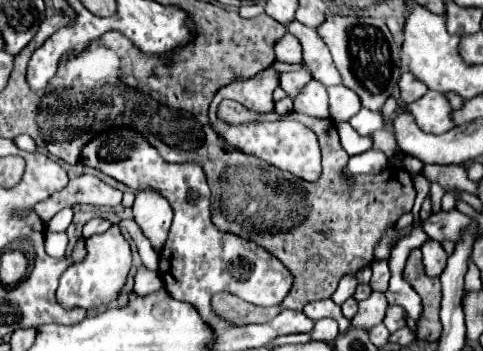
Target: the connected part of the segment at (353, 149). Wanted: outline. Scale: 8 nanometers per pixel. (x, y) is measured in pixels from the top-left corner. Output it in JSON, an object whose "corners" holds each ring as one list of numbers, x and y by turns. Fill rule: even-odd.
{"corners":[[342,121,342,127,338,127,338,135,340,135,340,145,344,147,344,151,348,155,356,155,362,151,370,149,370,137,362,137,358,135,350,123]]}

